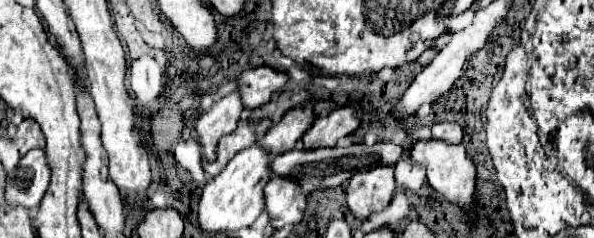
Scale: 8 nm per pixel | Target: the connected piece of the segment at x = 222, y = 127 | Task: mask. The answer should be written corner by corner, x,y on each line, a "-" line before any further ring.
232,92
198,118
196,132
198,132
200,146
202,146
202,156
206,156
208,160
214,160
214,150
216,150
220,136
236,130
238,120
242,118
244,110
246,108
240,100
240,94

